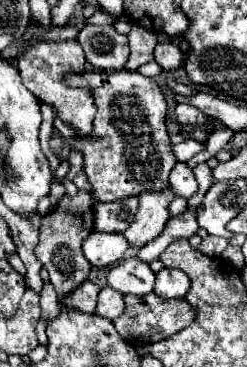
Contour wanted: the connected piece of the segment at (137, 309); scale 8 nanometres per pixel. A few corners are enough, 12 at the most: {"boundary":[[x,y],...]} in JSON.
{"boundary":[[124,295],[114,321],[132,345],[152,345],[192,325],[186,299]]}

